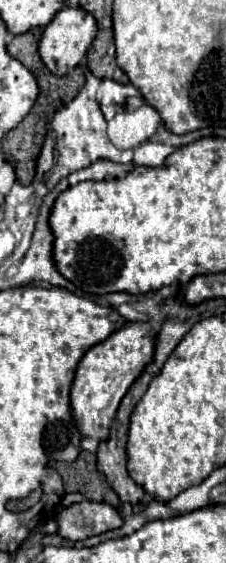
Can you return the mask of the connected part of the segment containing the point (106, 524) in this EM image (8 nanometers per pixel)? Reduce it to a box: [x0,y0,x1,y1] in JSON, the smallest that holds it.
[57,500,123,540]

